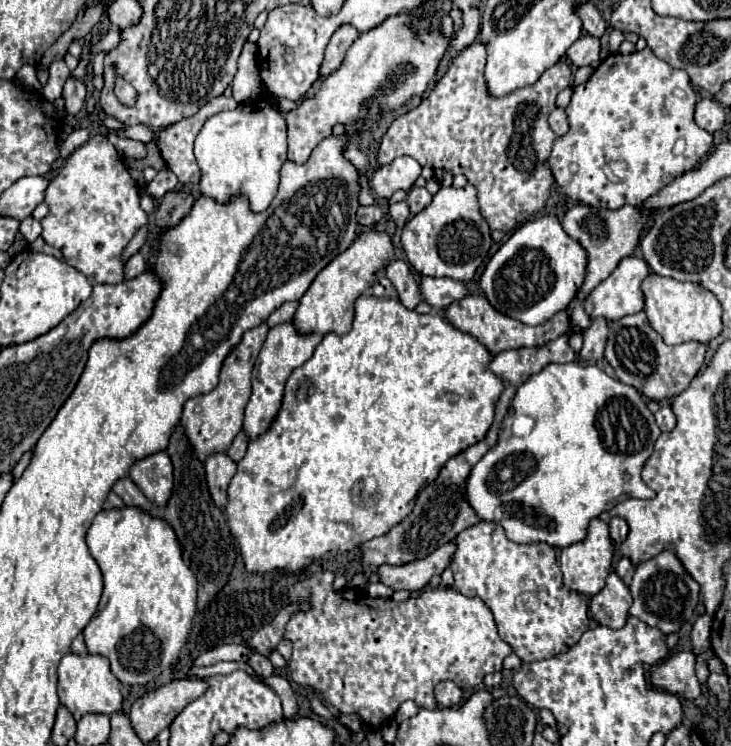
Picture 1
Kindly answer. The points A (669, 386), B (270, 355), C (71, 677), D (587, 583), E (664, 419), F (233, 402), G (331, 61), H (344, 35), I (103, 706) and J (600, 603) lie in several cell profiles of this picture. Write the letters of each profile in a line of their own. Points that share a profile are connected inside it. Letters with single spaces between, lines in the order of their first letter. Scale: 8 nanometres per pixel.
A
B
C I
D
E
F
G H
J

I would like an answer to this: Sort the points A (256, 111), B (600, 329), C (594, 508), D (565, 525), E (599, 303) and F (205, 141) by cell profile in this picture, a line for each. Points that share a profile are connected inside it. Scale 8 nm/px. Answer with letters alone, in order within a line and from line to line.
A F
B
C D
E

